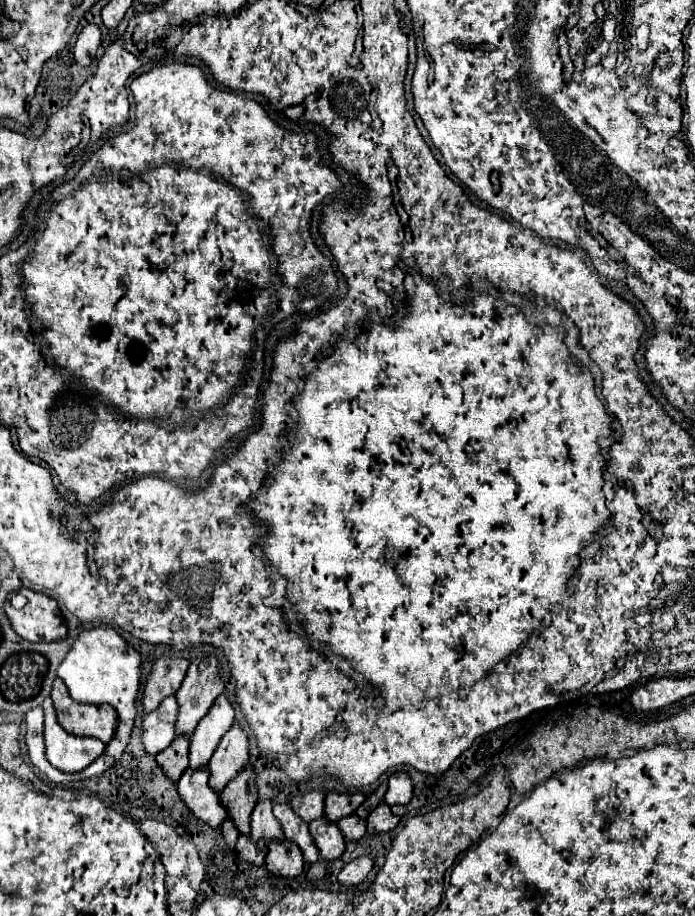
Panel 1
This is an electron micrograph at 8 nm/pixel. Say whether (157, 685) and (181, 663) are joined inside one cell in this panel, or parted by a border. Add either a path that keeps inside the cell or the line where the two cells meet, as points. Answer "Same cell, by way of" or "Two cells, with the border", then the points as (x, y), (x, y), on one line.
Same cell, by way of (162, 682), (176, 668)

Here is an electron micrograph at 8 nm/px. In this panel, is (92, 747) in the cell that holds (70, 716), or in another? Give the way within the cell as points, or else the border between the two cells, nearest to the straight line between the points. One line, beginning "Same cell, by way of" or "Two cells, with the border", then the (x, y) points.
Two cells, with the border (51, 697), (58, 722), (66, 732), (76, 736), (98, 738), (98, 740), (107, 745)

